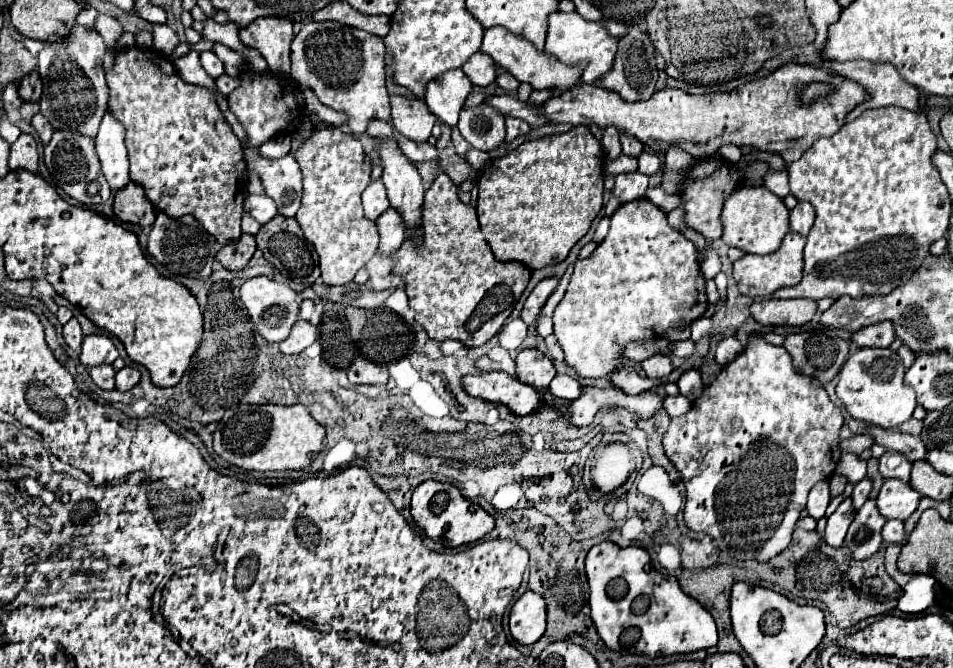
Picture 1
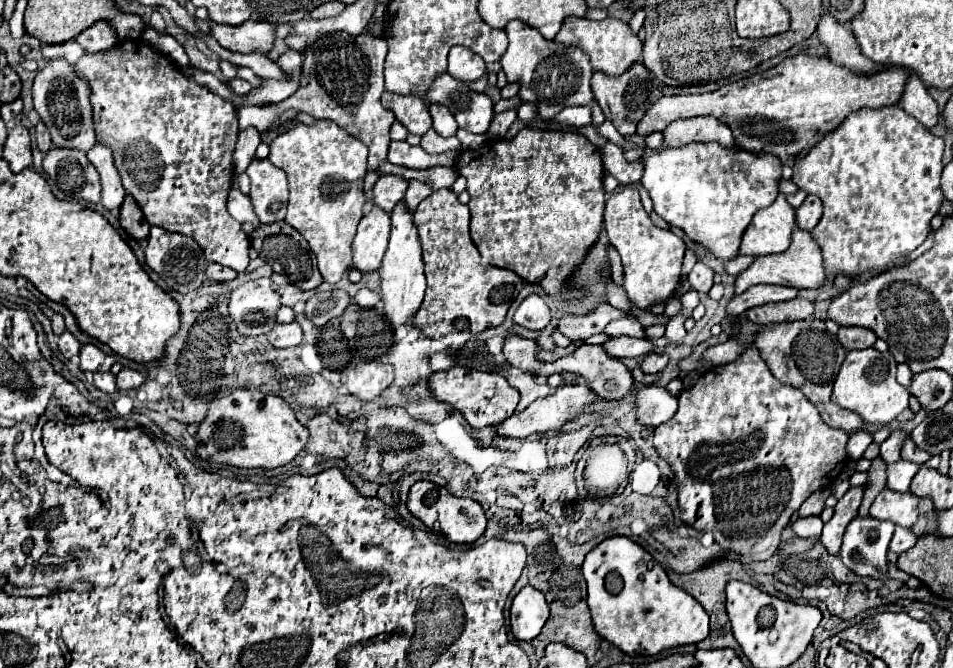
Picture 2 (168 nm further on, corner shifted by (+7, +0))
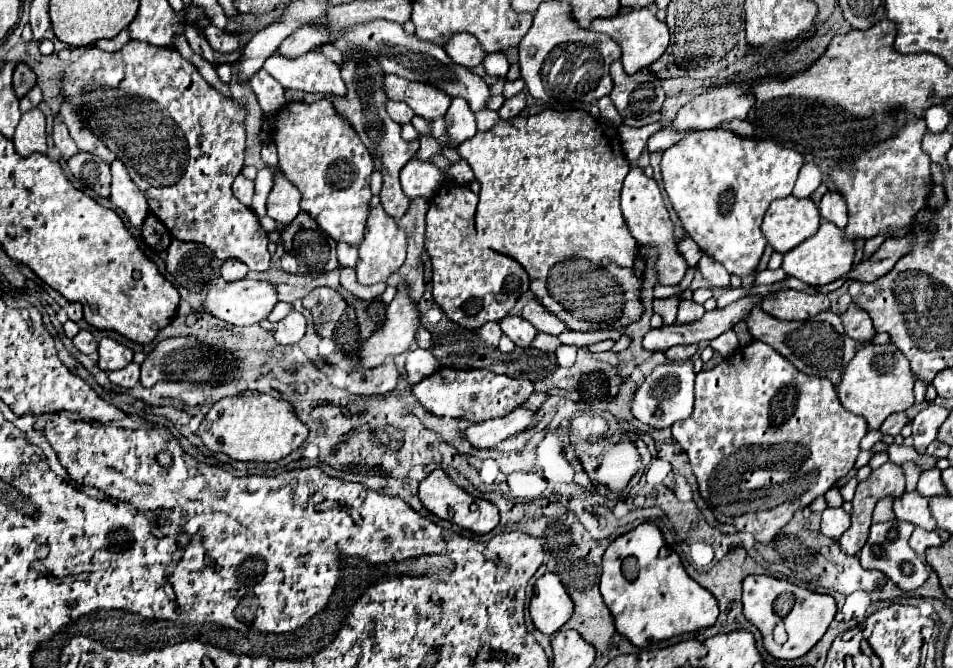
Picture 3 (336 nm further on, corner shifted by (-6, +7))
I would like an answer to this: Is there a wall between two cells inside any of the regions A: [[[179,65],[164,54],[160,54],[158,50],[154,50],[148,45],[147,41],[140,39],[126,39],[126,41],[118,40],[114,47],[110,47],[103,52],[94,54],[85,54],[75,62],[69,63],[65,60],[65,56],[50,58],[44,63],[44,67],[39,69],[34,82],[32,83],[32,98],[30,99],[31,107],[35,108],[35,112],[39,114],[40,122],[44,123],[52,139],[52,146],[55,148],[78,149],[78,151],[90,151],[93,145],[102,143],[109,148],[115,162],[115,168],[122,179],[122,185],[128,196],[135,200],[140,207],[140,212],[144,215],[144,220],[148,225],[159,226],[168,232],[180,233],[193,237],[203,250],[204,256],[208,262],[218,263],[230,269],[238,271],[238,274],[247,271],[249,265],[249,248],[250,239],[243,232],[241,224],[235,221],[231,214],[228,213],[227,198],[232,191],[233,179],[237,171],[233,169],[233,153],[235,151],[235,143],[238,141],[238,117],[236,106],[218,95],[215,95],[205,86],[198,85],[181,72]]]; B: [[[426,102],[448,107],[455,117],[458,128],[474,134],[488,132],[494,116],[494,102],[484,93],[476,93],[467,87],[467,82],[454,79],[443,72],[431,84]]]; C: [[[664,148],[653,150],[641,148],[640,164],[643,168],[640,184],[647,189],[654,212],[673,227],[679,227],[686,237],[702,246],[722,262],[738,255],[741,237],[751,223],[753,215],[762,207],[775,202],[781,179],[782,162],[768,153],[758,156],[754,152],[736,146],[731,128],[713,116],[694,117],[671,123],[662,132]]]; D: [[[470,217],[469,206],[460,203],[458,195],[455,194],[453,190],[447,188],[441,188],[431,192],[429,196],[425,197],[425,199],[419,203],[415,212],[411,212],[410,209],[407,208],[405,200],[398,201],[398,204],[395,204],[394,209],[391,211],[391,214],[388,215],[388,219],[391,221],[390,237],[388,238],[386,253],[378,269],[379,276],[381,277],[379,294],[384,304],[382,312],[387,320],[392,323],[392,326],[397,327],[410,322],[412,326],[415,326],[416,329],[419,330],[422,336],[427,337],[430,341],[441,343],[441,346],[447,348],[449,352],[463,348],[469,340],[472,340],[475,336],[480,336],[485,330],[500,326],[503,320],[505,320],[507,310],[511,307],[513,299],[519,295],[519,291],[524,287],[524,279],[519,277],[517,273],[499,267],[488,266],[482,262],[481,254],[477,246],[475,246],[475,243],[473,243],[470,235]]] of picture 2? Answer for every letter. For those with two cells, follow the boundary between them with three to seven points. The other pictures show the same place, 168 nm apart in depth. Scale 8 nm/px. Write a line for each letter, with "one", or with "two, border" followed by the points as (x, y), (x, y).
A: two, border (74, 64), (74, 69), (86, 80), (90, 87), (89, 99), (96, 141)
B: one
C: two, border (735, 146), (724, 147), (713, 141), (694, 141), (686, 142), (676, 147), (664, 148)
D: two, border (413, 212), (412, 218), (421, 245), (425, 290), (421, 303), (411, 317), (411, 322)

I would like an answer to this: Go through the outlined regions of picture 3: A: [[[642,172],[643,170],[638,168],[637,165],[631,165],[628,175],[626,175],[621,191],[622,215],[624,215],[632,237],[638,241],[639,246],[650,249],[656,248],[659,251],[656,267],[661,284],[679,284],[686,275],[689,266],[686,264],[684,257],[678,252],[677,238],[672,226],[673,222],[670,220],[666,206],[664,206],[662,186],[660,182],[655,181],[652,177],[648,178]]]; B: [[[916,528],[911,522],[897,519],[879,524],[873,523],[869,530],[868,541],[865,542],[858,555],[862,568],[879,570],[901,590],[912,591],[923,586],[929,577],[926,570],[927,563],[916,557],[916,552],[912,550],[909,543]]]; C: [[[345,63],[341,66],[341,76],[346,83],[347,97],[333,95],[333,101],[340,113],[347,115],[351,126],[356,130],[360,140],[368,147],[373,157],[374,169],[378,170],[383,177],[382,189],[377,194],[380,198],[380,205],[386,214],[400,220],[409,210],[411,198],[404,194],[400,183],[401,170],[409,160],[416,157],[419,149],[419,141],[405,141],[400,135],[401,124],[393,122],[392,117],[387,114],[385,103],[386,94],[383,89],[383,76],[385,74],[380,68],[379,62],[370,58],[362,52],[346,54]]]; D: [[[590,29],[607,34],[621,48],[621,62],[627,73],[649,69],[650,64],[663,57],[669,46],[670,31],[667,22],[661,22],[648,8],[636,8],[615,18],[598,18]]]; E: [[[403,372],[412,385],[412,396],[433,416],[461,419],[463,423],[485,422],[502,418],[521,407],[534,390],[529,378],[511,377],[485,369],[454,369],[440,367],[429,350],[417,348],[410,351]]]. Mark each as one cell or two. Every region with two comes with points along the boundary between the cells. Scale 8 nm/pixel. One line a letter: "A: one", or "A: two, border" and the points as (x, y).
A: one
B: one
C: one
D: one
E: two, border (441, 367), (426, 375), (412, 385)

